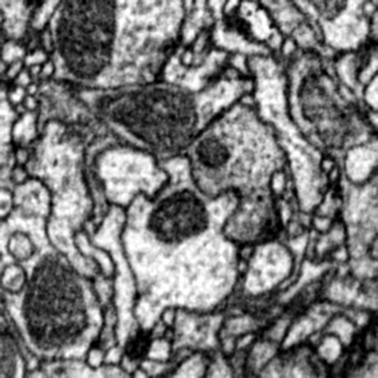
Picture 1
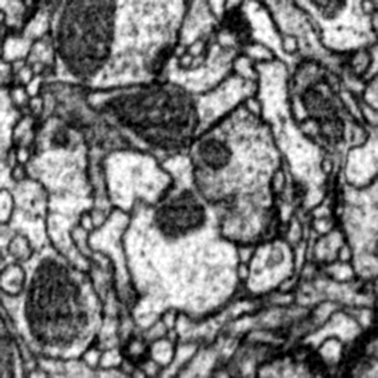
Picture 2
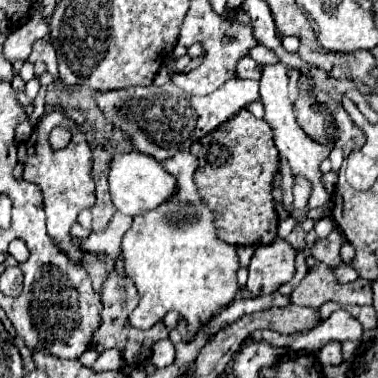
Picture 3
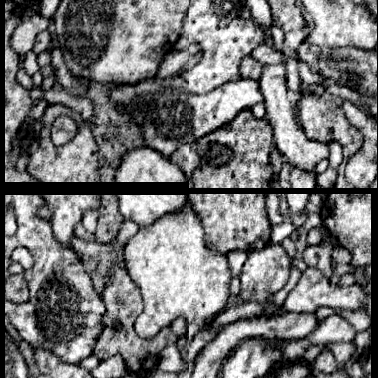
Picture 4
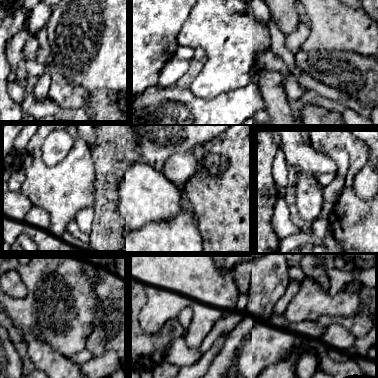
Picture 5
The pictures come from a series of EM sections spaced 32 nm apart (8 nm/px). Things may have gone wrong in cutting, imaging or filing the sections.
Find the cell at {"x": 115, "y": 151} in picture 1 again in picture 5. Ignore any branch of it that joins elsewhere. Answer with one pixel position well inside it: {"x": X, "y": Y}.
{"x": 140, "y": 195}

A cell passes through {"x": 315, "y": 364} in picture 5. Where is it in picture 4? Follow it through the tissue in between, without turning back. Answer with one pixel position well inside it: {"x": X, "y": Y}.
{"x": 297, "y": 377}

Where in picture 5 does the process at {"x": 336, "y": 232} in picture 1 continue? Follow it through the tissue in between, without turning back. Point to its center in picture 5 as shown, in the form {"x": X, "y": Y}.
{"x": 313, "y": 269}

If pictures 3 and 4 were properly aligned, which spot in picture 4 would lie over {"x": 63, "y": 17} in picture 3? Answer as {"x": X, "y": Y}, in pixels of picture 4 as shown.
{"x": 67, "y": 9}

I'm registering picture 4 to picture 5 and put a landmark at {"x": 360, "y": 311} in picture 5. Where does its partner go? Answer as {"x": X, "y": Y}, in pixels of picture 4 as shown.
{"x": 361, "y": 303}

